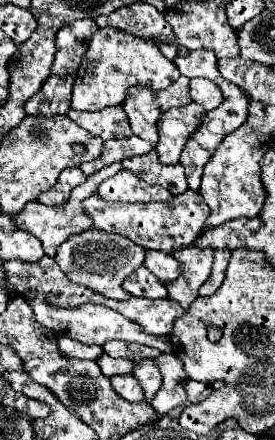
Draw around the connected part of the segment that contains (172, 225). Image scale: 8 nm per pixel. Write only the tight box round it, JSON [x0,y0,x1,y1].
[82,190,210,254]

